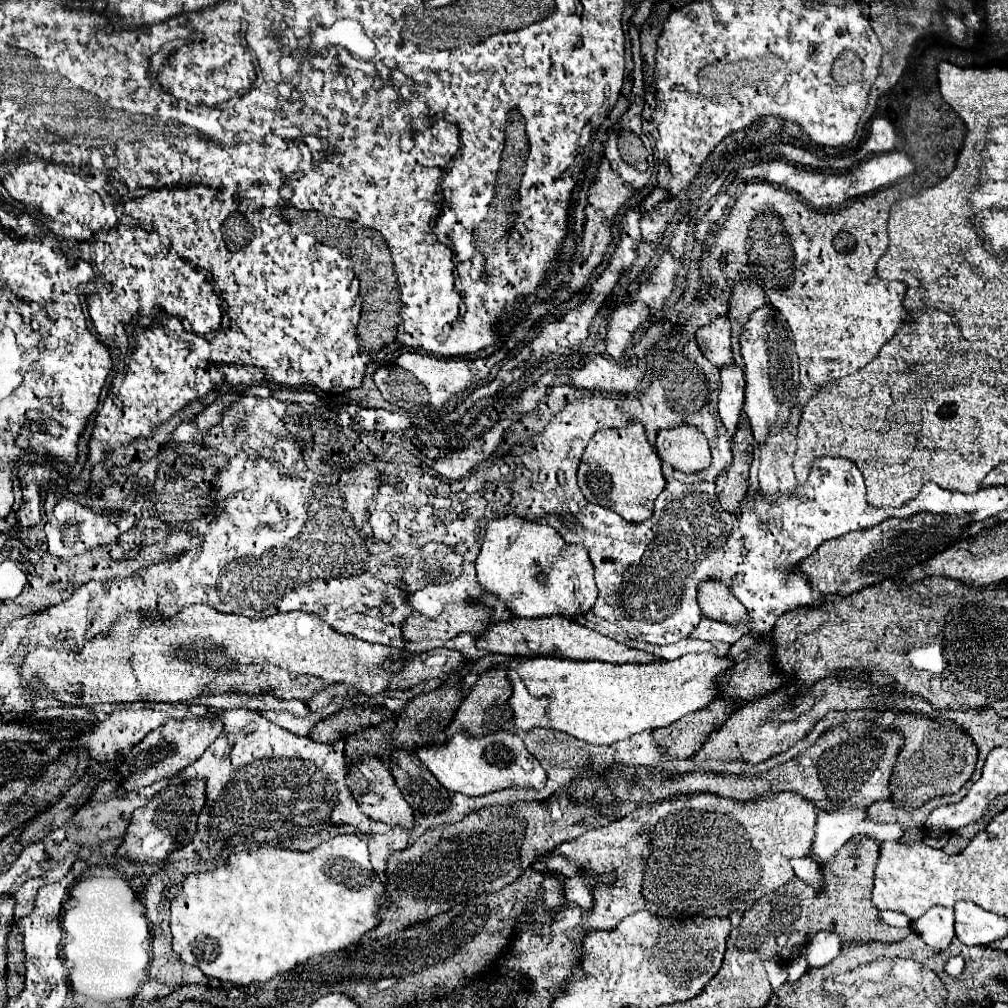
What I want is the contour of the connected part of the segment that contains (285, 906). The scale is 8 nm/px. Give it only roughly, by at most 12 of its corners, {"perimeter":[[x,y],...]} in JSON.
{"perimeter":[[357,834],[185,876],[173,950],[267,982],[353,948],[383,882]]}

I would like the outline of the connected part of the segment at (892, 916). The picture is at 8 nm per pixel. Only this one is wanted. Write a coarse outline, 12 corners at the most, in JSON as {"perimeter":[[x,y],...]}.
{"perimeter":[[881,912],[885,924],[911,926],[905,914],[901,912]]}

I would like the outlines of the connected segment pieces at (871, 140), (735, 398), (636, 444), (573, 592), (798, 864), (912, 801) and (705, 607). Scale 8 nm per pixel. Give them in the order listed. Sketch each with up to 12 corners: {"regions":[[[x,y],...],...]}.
{"regions":[[[873,118],[859,158],[894,149],[895,127],[889,119]],[[721,366],[719,416],[733,434],[745,398],[743,370]],[[639,422],[597,430],[577,480],[589,502],[647,520],[665,488]],[[515,514],[487,524],[481,588],[519,618],[597,600],[587,550]],[[791,858],[795,874],[807,884],[823,884],[817,866],[809,858]],[[917,712],[891,778],[893,802],[953,794],[977,746],[955,722]],[[717,578],[697,586],[697,604],[711,620],[745,622],[743,604]]]}

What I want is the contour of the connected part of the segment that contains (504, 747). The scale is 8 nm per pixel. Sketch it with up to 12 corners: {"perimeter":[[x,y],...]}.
{"perimeter":[[507,730],[417,748],[441,786],[541,790],[543,766]]}

